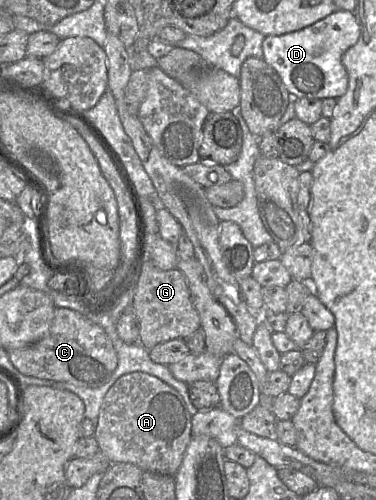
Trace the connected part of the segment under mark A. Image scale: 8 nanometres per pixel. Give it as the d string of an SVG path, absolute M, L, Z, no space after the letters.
M132 372L121 376L105 395L94 436L111 463L132 463L143 471L175 476L192 438L192 417L173 387L153 375Z

